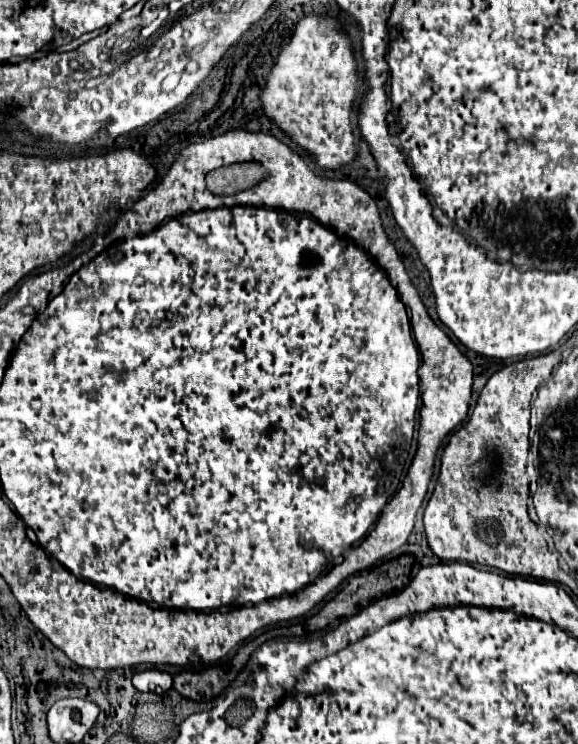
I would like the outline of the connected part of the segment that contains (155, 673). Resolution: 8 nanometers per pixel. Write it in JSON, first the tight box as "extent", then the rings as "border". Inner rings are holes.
{"extent":[133,670,173,694],"border":[[[145,670],[133,676],[133,686],[139,692],[155,692],[165,694],[173,686],[173,676],[161,670]]]}

